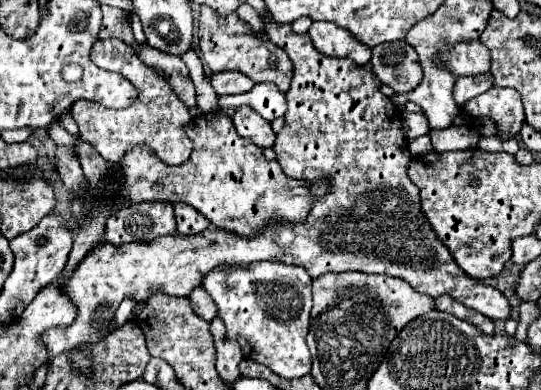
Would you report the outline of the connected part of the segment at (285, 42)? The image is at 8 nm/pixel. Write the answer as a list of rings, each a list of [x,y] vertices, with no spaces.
[[[270,20],[266,24],[266,34],[276,46],[280,46],[290,56],[294,64],[292,86],[286,94],[286,100],[288,100],[288,110],[284,114],[286,124],[282,132],[276,136],[276,142],[272,146],[276,152],[276,162],[280,162],[280,166],[290,178],[300,178],[308,182],[330,178],[332,194],[314,202],[314,208],[304,224],[274,224],[254,238],[240,238],[226,230],[212,228],[196,236],[170,234],[170,236],[156,238],[154,242],[148,242],[148,244],[128,242],[122,246],[114,246],[110,242],[102,242],[94,246],[86,254],[86,258],[78,264],[78,270],[74,270],[70,278],[66,278],[66,294],[70,294],[70,300],[74,302],[74,306],[78,306],[78,318],[74,318],[72,326],[66,326],[66,328],[56,326],[40,334],[40,340],[44,342],[50,360],[58,354],[68,354],[78,374],[90,374],[92,362],[84,346],[90,346],[104,338],[100,330],[94,330],[94,322],[102,322],[102,320],[110,322],[110,318],[116,312],[116,306],[120,306],[120,302],[126,296],[134,298],[136,302],[142,302],[156,292],[164,292],[170,296],[188,296],[192,288],[200,286],[204,274],[210,272],[214,266],[250,264],[258,260],[280,260],[284,264],[298,264],[298,266],[304,266],[312,278],[318,278],[326,272],[348,272],[348,270],[386,274],[386,276],[394,276],[408,282],[414,290],[418,290],[420,294],[428,294],[432,298],[440,298],[442,294],[448,294],[460,304],[492,320],[510,318],[510,304],[506,296],[500,290],[492,286],[484,286],[482,282],[462,274],[462,270],[454,262],[448,248],[442,242],[438,242],[436,234],[432,232],[430,224],[420,212],[418,188],[412,184],[412,180],[406,174],[406,168],[412,156],[406,150],[408,146],[406,146],[406,136],[402,132],[402,112],[390,102],[388,96],[384,96],[378,90],[382,82],[378,82],[374,74],[366,70],[364,66],[354,66],[354,62],[350,62],[348,58],[326,58],[324,54],[318,54],[310,38],[296,36],[290,26],[278,26],[274,20]]]

